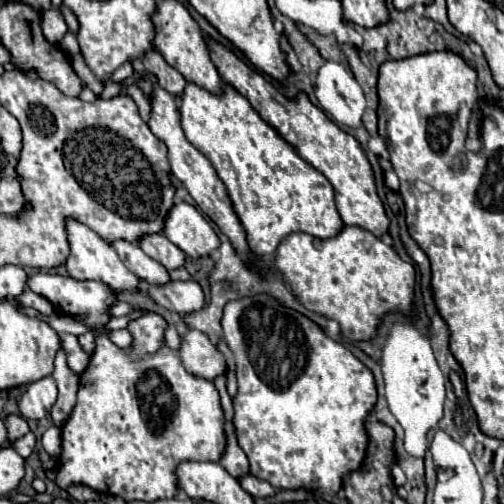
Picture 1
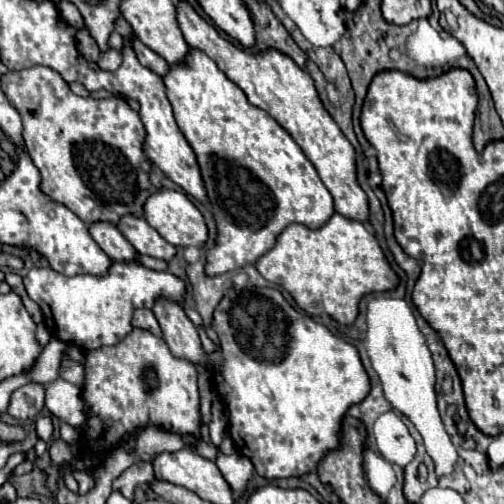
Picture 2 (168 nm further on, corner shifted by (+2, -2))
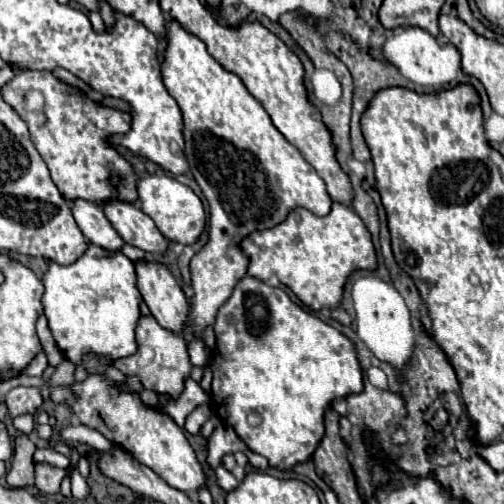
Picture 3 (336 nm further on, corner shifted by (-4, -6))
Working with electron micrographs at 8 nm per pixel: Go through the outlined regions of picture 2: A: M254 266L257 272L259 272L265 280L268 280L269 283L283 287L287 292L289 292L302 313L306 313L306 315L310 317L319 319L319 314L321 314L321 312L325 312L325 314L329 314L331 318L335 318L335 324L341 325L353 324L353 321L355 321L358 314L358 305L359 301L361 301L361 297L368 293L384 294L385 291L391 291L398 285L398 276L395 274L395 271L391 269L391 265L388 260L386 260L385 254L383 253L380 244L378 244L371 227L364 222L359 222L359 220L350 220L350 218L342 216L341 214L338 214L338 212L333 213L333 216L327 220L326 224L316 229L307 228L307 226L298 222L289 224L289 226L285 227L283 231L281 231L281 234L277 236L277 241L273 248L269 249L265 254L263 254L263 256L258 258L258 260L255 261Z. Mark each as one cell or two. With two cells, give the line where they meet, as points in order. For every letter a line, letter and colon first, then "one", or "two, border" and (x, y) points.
A: one

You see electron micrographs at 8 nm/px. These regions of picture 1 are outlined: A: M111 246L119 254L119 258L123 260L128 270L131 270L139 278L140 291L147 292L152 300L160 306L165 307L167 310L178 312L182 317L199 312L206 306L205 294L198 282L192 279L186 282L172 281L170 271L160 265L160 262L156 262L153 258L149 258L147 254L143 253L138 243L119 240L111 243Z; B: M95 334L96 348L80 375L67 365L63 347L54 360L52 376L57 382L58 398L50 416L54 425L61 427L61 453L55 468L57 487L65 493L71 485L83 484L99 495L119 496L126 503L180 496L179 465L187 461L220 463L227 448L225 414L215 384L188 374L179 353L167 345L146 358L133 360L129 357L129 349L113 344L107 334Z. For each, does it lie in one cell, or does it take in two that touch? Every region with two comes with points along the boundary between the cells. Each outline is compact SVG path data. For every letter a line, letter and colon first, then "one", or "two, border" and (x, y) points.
A: two, border (140, 281), (143, 279), (154, 286), (164, 285), (171, 281)
B: two, border (80, 375), (74, 406), (60, 426)

